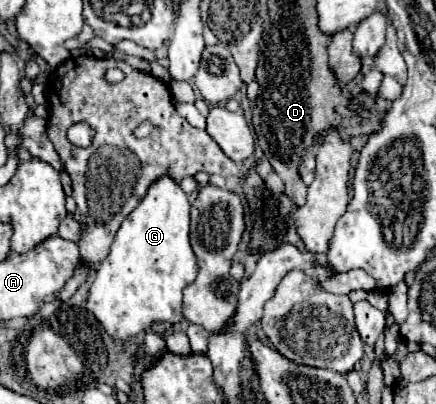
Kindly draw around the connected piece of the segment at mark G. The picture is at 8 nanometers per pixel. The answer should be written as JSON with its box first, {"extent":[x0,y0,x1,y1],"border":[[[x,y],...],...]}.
{"extent":[88,178,198,342],"border":[[[172,178],[156,180],[116,232],[110,254],[96,266],[88,310],[116,342],[148,332],[154,322],[180,324],[182,292],[196,280],[198,264],[190,246],[190,202]]]}

